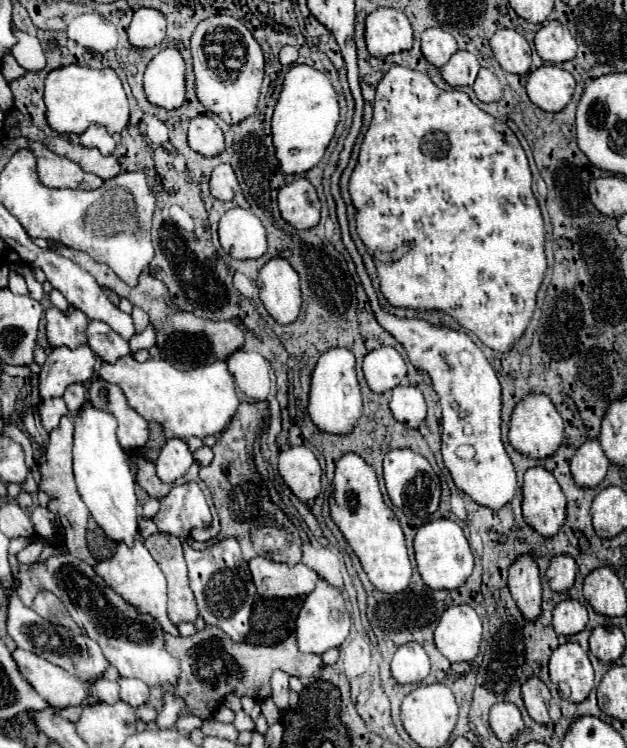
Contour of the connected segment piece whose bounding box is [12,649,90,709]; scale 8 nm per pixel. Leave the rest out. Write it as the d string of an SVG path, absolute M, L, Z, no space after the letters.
M16 649L12 651L12 659L16 661L20 675L24 675L34 691L56 709L80 705L90 695L90 683L76 679L76 675L48 663L36 653Z

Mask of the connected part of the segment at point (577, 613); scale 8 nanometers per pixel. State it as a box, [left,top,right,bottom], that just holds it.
[554,599,588,637]

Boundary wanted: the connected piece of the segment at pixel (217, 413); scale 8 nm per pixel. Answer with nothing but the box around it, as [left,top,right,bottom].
[100,355,240,439]

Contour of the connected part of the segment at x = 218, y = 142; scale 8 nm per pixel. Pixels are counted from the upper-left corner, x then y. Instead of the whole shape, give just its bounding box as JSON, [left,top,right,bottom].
[188,115,224,157]

